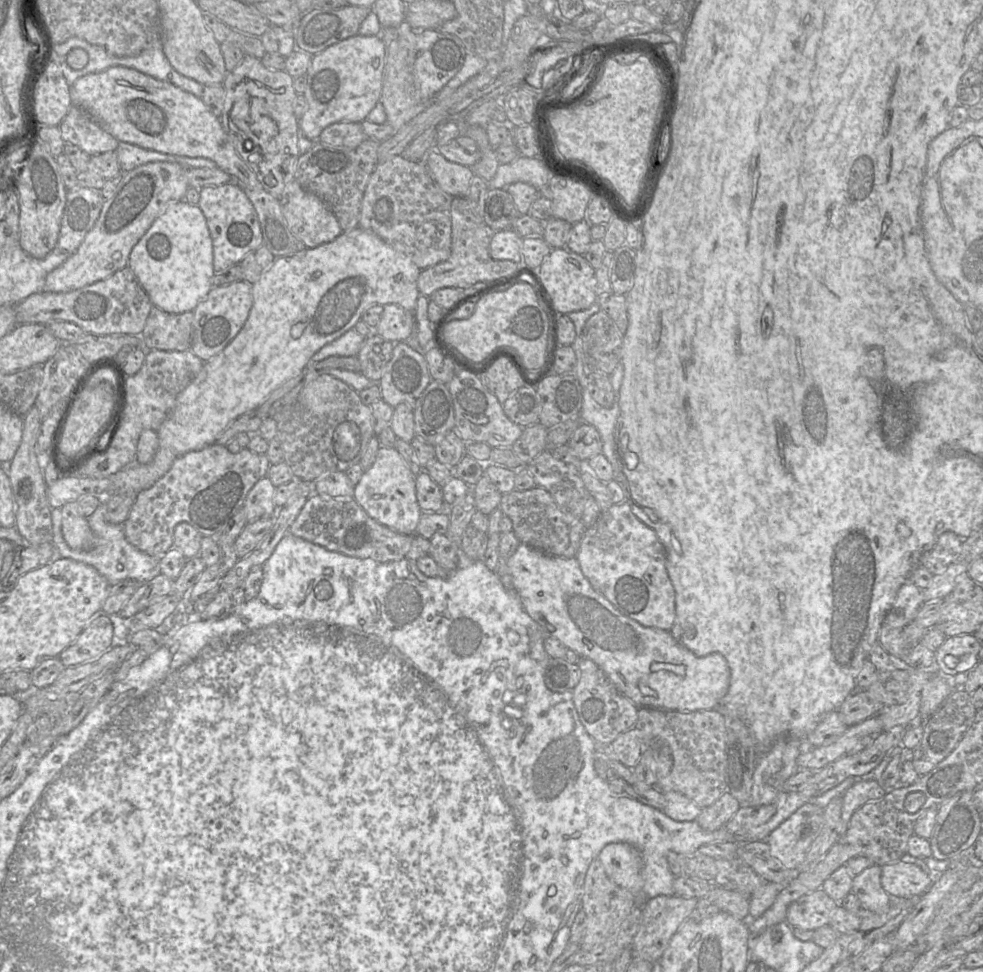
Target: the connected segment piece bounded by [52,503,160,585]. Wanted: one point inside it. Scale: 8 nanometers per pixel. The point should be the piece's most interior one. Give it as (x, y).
(111, 554)

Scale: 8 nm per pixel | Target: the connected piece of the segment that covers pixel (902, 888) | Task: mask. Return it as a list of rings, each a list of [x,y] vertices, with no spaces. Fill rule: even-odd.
[[[898,860],[882,866],[881,884],[889,895],[918,899],[928,891],[936,876],[914,863]]]

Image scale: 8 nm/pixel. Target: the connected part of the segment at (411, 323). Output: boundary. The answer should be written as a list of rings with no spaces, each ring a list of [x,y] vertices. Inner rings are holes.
[[[386,304],[374,332],[386,340],[399,343],[415,336],[415,327],[414,311],[407,310],[399,304]]]

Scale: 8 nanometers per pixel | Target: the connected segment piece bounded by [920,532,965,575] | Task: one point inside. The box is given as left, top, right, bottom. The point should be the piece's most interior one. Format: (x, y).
(948, 547)

